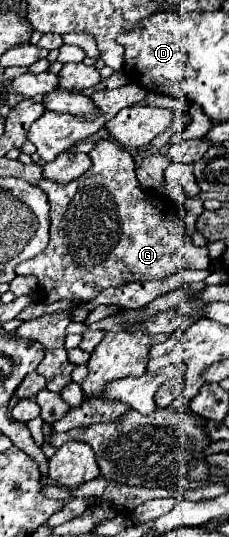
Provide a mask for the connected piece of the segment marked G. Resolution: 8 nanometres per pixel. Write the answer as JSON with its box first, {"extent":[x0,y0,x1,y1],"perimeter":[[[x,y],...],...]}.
{"extent":[16,140,210,304],"perimeter":[[[100,140],[90,152],[96,162],[80,180],[60,188],[50,180],[42,180],[36,186],[48,196],[50,204],[50,242],[42,254],[16,266],[16,274],[34,274],[38,278],[38,294],[44,304],[58,300],[92,300],[110,286],[122,286],[128,282],[162,280],[184,268],[206,270],[210,266],[206,246],[196,248],[188,242],[184,228],[184,210],[172,200],[158,200],[140,188],[134,174],[134,158],[112,140]]]}

